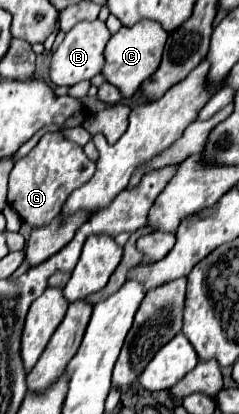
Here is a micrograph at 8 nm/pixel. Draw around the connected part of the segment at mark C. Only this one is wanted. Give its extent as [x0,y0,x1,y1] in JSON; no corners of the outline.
[102,20,168,98]

